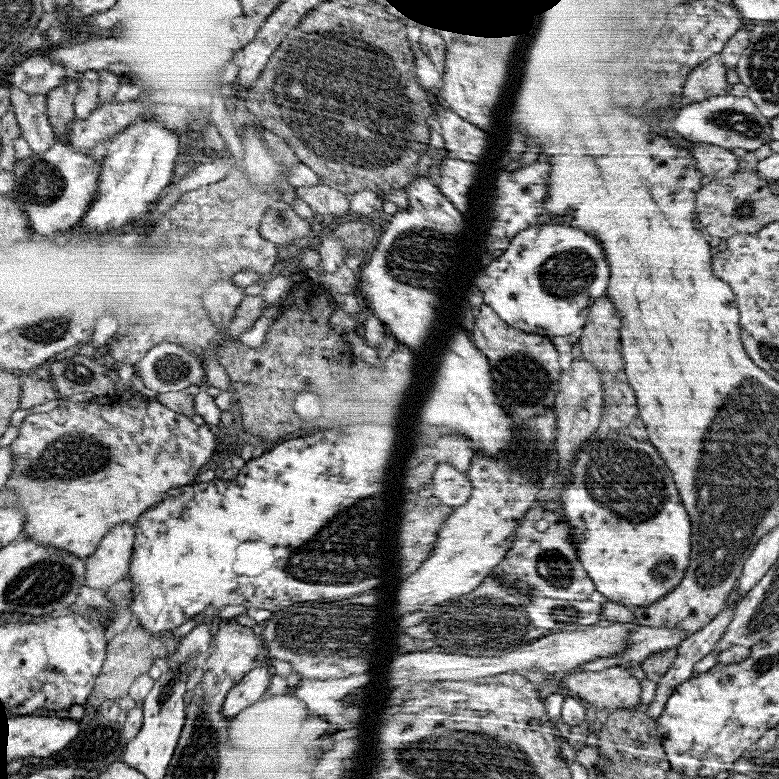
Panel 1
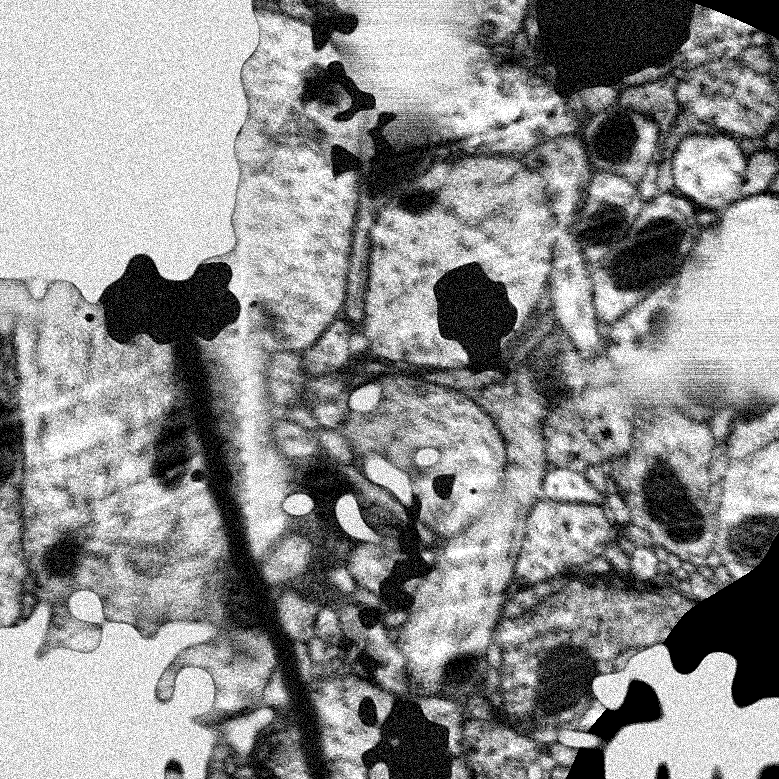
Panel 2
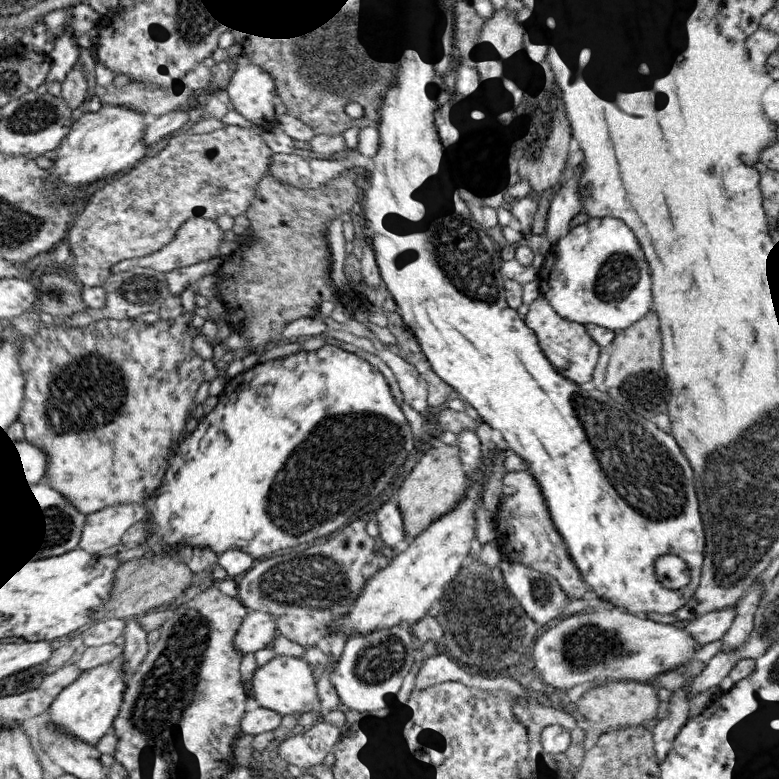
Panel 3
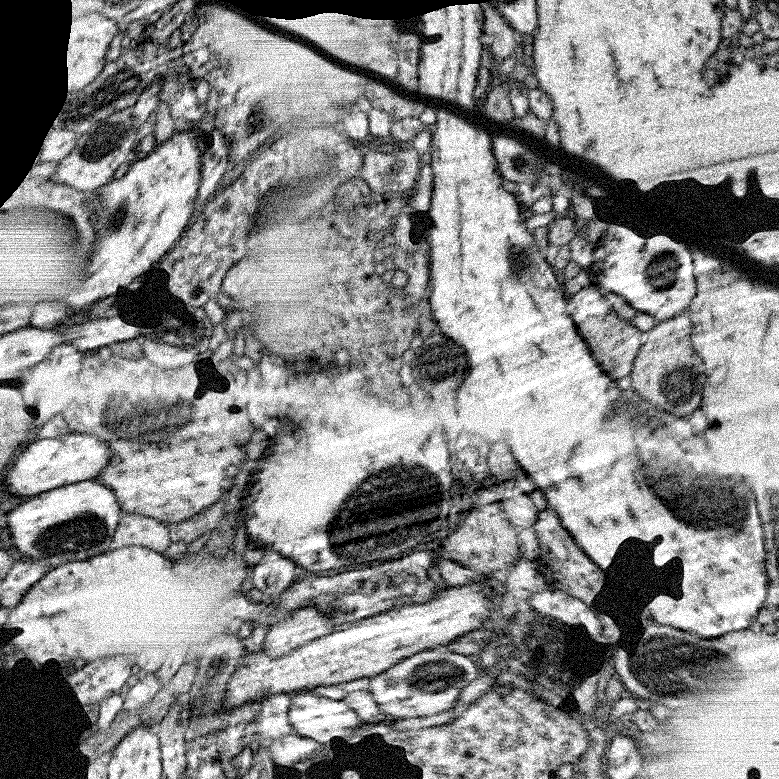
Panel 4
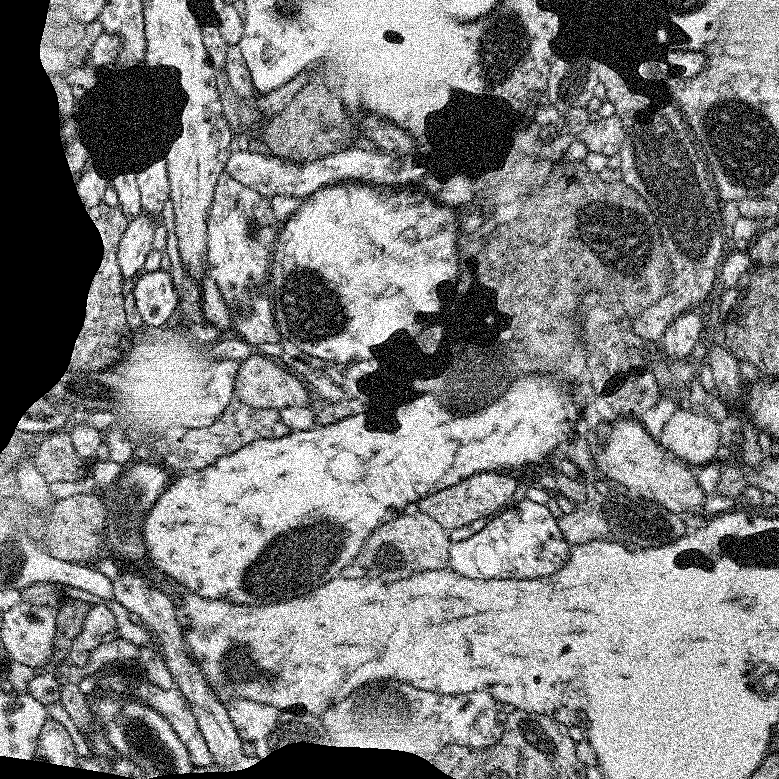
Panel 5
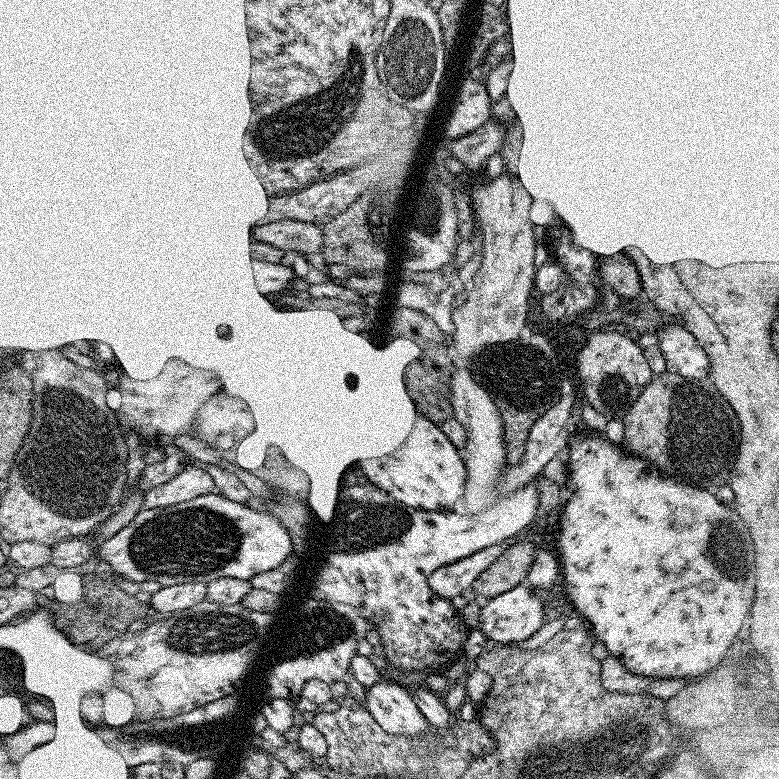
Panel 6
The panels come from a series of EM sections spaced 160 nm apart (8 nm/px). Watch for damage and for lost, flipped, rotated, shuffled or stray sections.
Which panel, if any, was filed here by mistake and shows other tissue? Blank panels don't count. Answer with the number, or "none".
2

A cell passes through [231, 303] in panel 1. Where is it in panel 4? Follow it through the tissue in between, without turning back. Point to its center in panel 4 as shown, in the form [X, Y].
[241, 281]

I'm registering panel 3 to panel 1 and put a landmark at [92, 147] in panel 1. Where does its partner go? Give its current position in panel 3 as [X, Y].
[106, 92]

